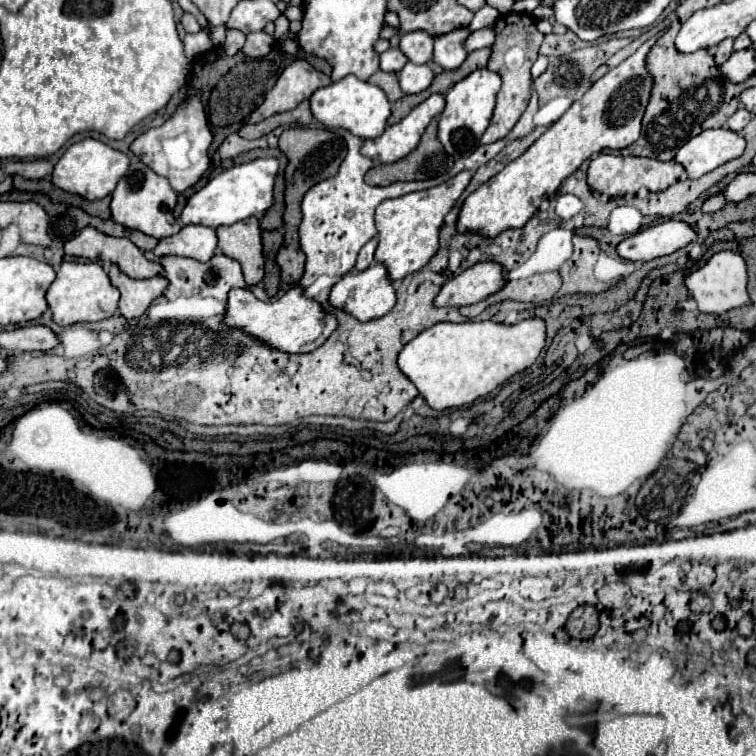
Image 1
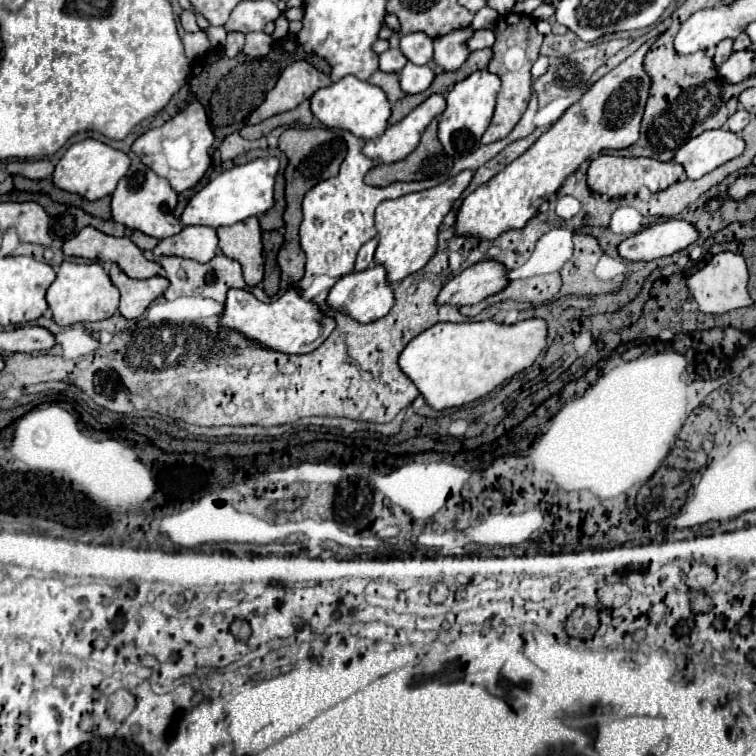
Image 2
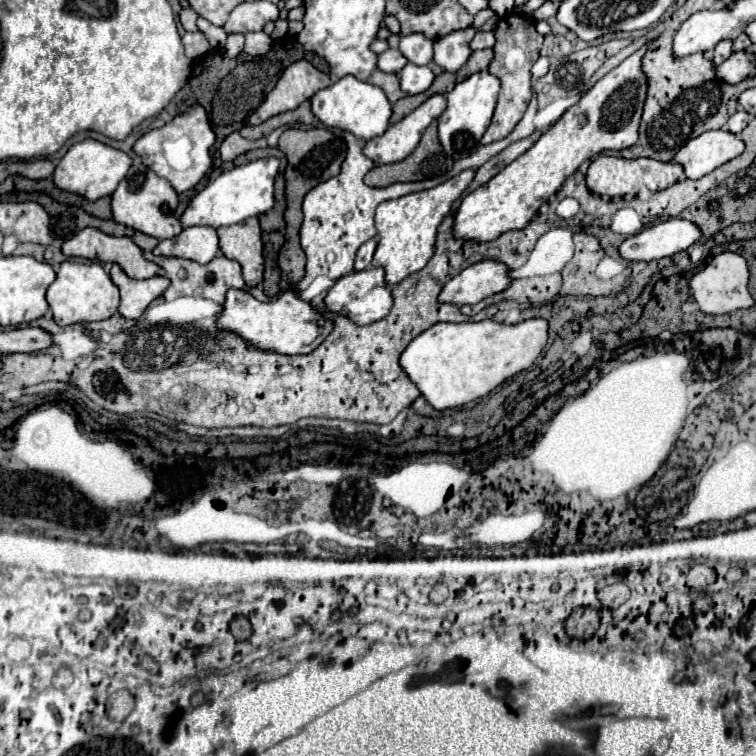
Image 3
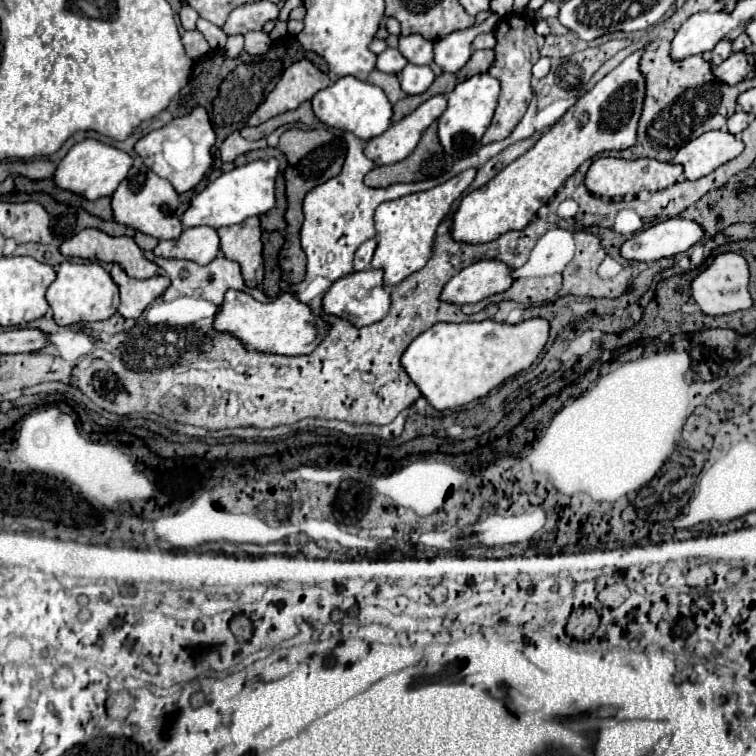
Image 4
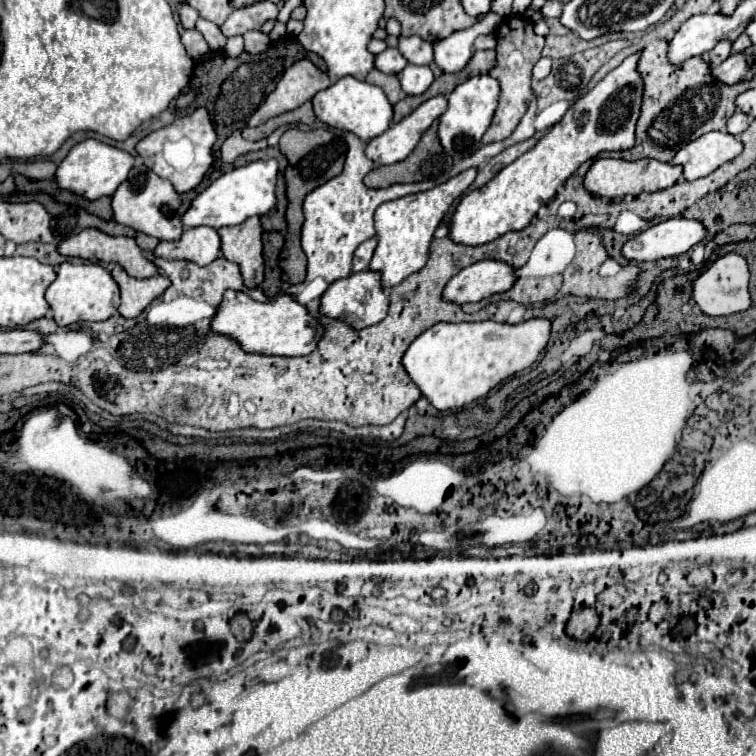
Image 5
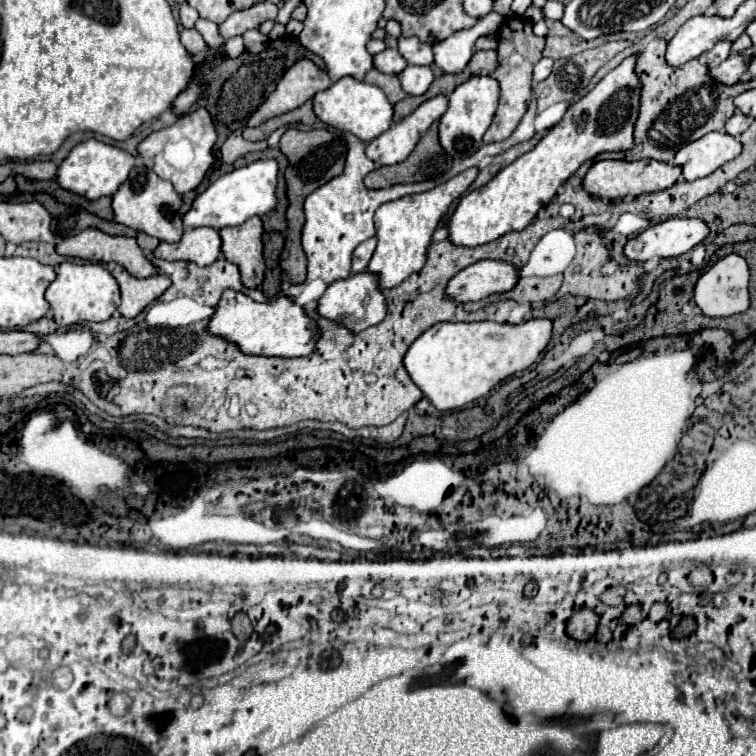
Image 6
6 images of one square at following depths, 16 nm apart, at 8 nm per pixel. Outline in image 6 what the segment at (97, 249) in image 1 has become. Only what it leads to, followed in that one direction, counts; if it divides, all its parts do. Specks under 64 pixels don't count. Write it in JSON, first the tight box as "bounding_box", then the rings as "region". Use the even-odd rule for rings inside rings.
{"bounding_box":[56,228,156,278],"region":[[[86,228],[80,234],[62,240],[56,244],[56,252],[96,264],[116,262],[136,278],[148,278],[156,274],[156,268],[150,264],[150,260],[146,260],[140,246],[136,244],[136,238],[110,236],[98,228]]]}

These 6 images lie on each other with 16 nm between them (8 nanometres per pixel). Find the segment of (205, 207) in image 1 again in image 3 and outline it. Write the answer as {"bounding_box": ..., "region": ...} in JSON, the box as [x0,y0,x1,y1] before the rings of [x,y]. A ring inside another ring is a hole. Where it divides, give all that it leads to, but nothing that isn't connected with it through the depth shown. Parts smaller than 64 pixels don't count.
{"bounding_box":[182,158,278,226],"region":[[[264,158],[254,160],[244,166],[236,166],[228,172],[222,172],[216,180],[212,180],[202,192],[198,192],[188,208],[182,214],[182,226],[232,226],[240,224],[250,216],[260,216],[274,206],[274,180],[278,174],[278,160]]]}

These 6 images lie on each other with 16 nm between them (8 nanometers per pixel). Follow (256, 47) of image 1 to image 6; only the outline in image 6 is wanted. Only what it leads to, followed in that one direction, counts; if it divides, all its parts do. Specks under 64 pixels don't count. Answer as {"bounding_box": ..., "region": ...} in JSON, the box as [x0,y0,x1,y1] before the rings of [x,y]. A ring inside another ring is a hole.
{"bounding_box":[242,30,268,54],"region":[[[248,30],[248,32],[242,34],[242,38],[244,38],[246,52],[252,52],[252,54],[262,52],[266,48],[266,44],[268,44],[268,36],[260,34],[258,30]]]}

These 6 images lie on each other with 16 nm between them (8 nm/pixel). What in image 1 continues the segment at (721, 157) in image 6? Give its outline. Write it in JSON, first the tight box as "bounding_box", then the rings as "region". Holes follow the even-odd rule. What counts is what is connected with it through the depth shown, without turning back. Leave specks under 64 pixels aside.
{"bounding_box":[674,128,744,178],"region":[[[728,128],[704,130],[702,134],[690,138],[674,156],[688,172],[688,178],[700,178],[714,168],[738,158],[744,152],[744,138]]]}

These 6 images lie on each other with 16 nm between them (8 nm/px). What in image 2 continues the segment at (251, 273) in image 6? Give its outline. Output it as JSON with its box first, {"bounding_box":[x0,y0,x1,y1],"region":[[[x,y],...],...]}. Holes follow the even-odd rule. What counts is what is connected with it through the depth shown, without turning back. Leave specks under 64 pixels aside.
{"bounding_box":[218,218,264,286],"region":[[[258,218],[244,220],[244,224],[232,224],[228,228],[218,228],[220,250],[224,256],[240,262],[244,280],[248,286],[256,286],[264,276],[262,240],[260,240]]]}

